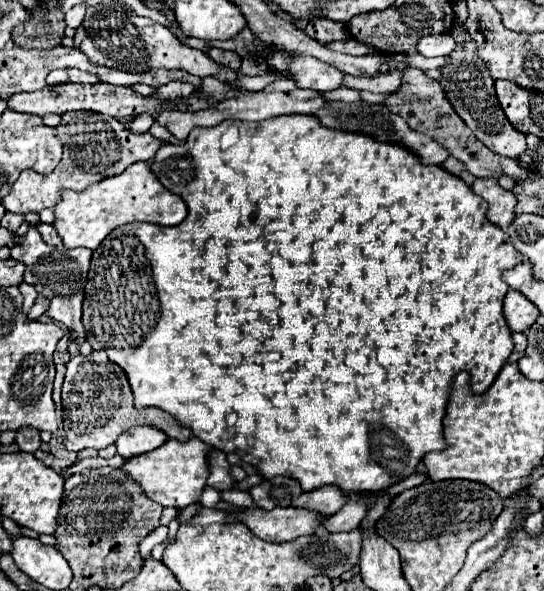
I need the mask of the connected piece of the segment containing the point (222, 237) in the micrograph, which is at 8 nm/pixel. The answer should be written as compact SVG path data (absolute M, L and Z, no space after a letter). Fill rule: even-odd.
M290 114L290 116L276 116L276 118L270 118L270 120L258 122L226 120L218 126L214 126L214 128L194 128L194 132L190 132L186 142L182 142L182 144L170 144L170 142L162 144L162 148L150 160L150 168L152 168L154 176L160 180L162 186L166 186L172 194L178 194L186 202L188 216L178 226L158 226L158 224L146 224L146 222L130 222L126 226L118 226L92 252L92 264L90 264L86 296L84 296L84 316L82 316L88 342L94 350L104 350L112 362L122 366L122 370L128 376L130 388L134 392L134 406L136 408L158 406L158 408L166 410L170 416L174 416L174 420L178 424L190 428L196 438L200 438L208 446L212 446L216 450L222 450L226 454L228 452L238 454L244 462L254 464L264 478L274 478L278 474L284 474L284 476L300 480L302 490L314 490L314 488L324 486L324 484L334 484L334 486L340 486L348 494L378 492L378 488L388 488L388 486L412 476L418 462L422 460L422 456L426 452L442 450L446 446L444 436L442 436L442 416L444 416L444 406L448 402L448 394L452 390L454 376L462 370L474 374L472 386L476 388L476 394L482 394L482 392L486 392L486 388L490 388L490 384L498 376L500 368L506 364L508 356L512 354L512 348L514 348L512 332L510 332L510 328L504 320L504 314L502 314L502 300L504 300L506 292L510 290L510 286L506 282L502 282L500 274L502 274L504 268L514 268L516 264L520 264L524 260L524 256L512 246L510 236L486 218L488 204L480 196L476 196L462 178L446 172L438 164L430 164L430 166L422 164L422 160L418 160L418 154L408 152L404 146L382 142L382 140L376 140L374 136L366 136L362 132L342 132L342 130L326 128L314 116ZM152 298L158 300L158 314L154 314L154 316L150 316L150 312L154 312L152 310L154 308Z

